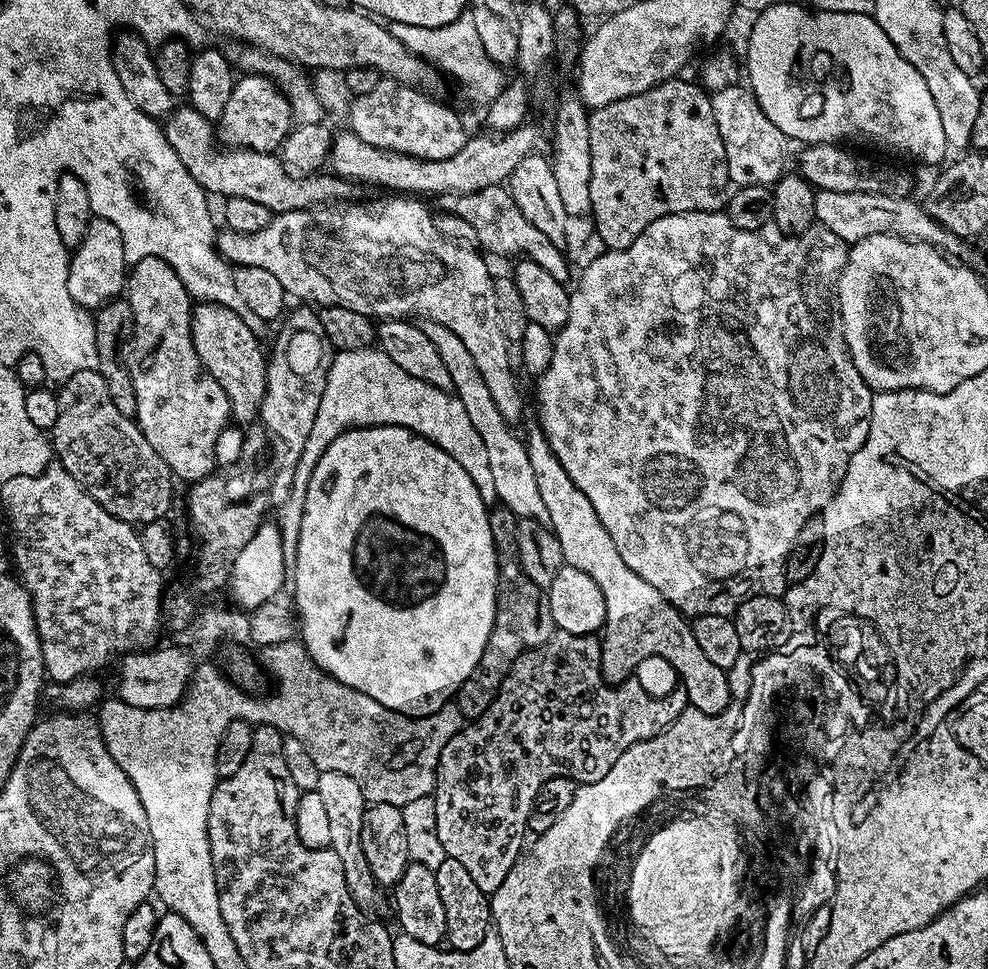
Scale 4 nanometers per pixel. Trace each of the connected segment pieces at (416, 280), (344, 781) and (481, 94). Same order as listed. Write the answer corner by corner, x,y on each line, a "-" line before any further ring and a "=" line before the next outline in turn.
388,199
392,200
384,200
381,204
352,204
353,202
348,202
343,206
317,206
315,208
303,208
300,212
273,215
271,222
257,232
221,231
216,237
216,250
233,266
258,266
262,270
270,270
270,274
274,274
274,278
278,278
278,282
282,282
285,293
289,297
297,296
300,302
307,302
312,306
345,308
373,318
419,318
421,321
438,321
446,330
452,330
462,340
466,350
470,350
470,355
474,357
474,362
478,365
478,374
482,374
482,382
486,382
490,395
494,398
494,406
498,406
498,414
502,414
502,418
510,426
516,426
516,423
520,420
520,415
524,412
524,400
520,397
519,386
516,385
517,373
510,366
510,354
508,353
508,343
504,337
504,325
496,312
496,299
492,289
494,276
493,273
488,273
488,264
483,260
485,257
479,251
476,251
476,253
471,252
468,248
463,248
466,247
463,243
457,242
445,234
444,237
440,233
439,226
432,221
432,216
428,213
427,206
424,205
427,203
423,199
=
321,772
315,792
322,798
326,815
330,821
330,847
334,854
338,854
338,859
342,861
342,874
346,878
346,886
354,898
354,902
362,910
378,907
383,900
386,900
386,896
380,893
383,892
382,886
374,878
374,874
370,870
370,862
366,862
366,854
362,854
362,818
364,817
366,801
358,782
354,782
354,778
350,778
346,774
=
465,12
446,26
432,28
404,24
395,33
404,47
410,49
416,56
427,60
446,76
448,74
456,80
461,80
469,94
476,100
493,101
506,84
501,67
493,63
483,49
470,12

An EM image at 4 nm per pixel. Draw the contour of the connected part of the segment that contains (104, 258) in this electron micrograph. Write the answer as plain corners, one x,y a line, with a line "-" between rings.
96,216
86,226
86,238
71,253
68,261
68,289
70,298
80,308
95,310
117,299
125,291
126,273
130,264
124,261
126,245
117,221

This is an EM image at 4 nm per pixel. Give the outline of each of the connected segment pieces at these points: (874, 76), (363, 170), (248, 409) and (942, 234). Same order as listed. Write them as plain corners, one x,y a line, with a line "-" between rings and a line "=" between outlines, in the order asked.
777,2
774,6
765,8
763,12
755,17
752,29
748,32
748,57
742,64
748,67
747,87
752,96
757,100
762,114
766,116
781,131
789,141
801,140
801,145
810,144
834,144
843,145
844,140
865,140
868,144
877,144
880,148
885,148
888,152
901,152
904,156
913,156
916,160
921,160
924,164
936,164
940,156
949,155
950,149
946,142
946,134
942,134
941,115
934,104
934,99
930,95
928,86
922,75
914,66
910,65
903,58
899,50
895,48
894,42
883,32
872,14
867,12
821,12
813,10
803,3
784,4
=
521,126
513,132
493,136
476,136
473,140
472,137
465,139
462,150
445,160
419,160
417,156
405,156
403,152
383,152
362,142
362,138
351,130
337,131
332,142
330,168
342,180
389,188
392,194
415,194
420,198
474,194
503,185
514,166
533,155
536,132
528,127
=
200,302
192,310
192,341
202,366
226,390
230,402
231,419
237,425
248,426
260,415
266,394
268,365
266,352
256,341
257,333
244,320
243,315
224,304
=
816,192
816,218
819,227
838,234
845,242
870,238
870,234
903,236
905,240
921,240
952,258
960,258
965,241
946,230
925,211
923,203
906,196
883,196
882,194
858,194
857,192

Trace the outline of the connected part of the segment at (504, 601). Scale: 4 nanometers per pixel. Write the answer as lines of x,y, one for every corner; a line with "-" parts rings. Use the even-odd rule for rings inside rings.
496,506
489,511
490,534
496,547
496,565
500,571
500,579
496,585
496,613
494,626
490,630
490,638
486,642
486,650
482,658
478,658
478,666
470,670
470,678
462,682
456,691
454,702
464,715
465,721
471,722
490,710
490,702
498,694
502,682
514,662
524,652
542,646
554,635
554,625
550,618
550,606
545,593
522,570
520,560
516,556
516,526
518,518
510,509

